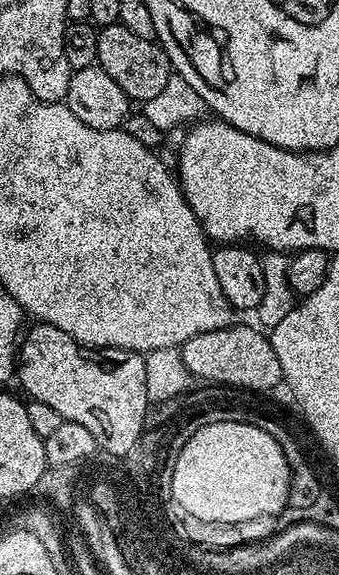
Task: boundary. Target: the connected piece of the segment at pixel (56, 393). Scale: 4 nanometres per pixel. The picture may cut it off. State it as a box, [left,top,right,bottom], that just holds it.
[16,321,148,456]

